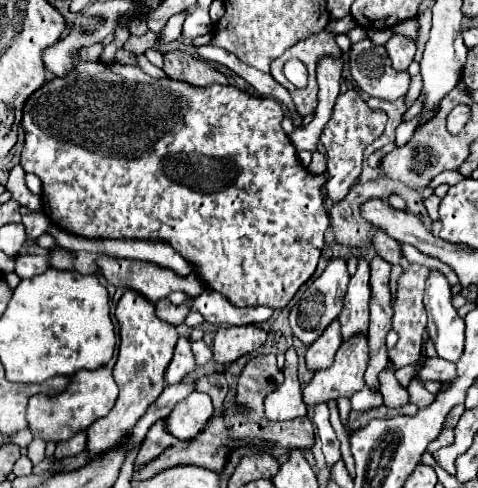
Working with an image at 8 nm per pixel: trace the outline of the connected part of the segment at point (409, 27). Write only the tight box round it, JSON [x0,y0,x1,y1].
[394,19,420,41]

